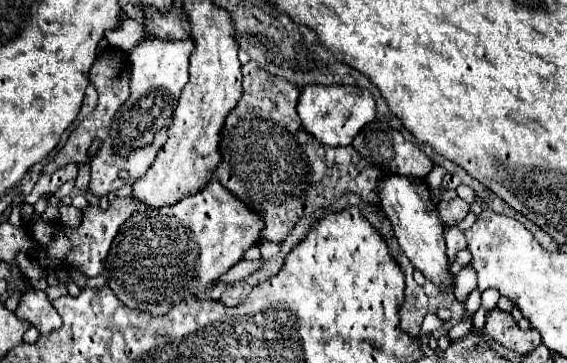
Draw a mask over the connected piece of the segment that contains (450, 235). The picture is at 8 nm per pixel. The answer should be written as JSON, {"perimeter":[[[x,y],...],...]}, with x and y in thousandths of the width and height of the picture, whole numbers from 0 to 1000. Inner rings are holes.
{"perimeter":[[[788,625],[785,631],[785,664],[788,664],[788,708],[792,708],[792,730],[799,730],[802,702],[824,680],[820,647],[817,636],[810,636],[806,625]]]}

